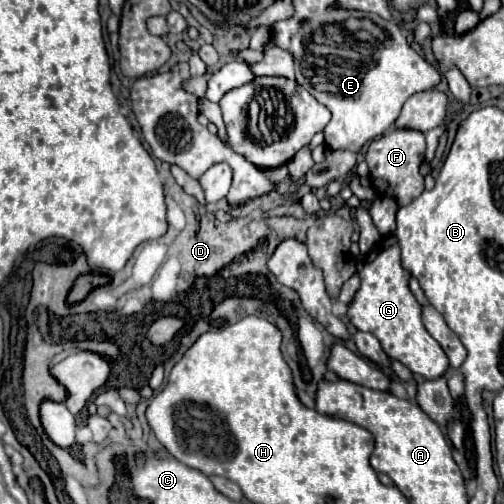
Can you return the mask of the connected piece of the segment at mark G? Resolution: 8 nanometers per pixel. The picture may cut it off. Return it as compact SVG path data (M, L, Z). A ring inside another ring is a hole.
M387 236L387 240L373 248L359 268L359 278L361 288L347 310L351 324L361 332L371 332L377 336L385 354L405 364L413 374L419 374L425 380L441 378L451 364L439 342L425 330L421 322L421 306L409 290L411 274L401 266L401 250L395 236Z

